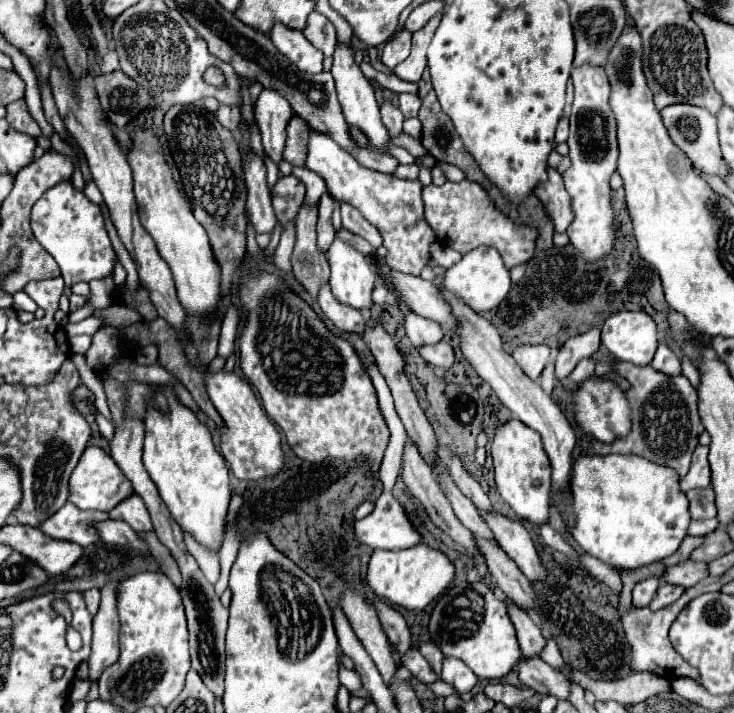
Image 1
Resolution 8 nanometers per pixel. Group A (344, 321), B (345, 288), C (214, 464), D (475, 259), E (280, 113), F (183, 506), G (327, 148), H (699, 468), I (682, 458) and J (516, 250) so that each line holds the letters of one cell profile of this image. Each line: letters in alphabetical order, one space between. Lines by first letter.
A
B
C F
D
E
G
H
I
J

